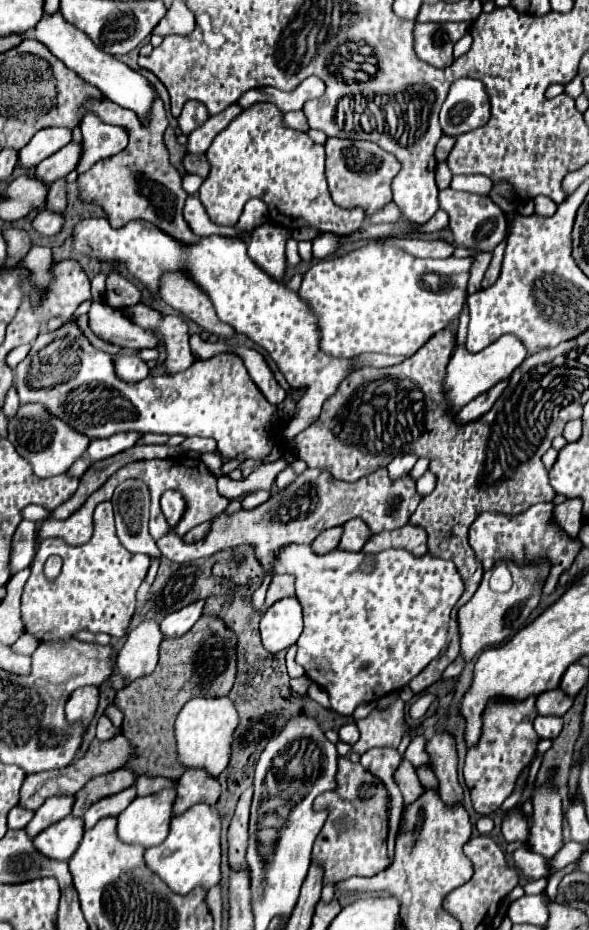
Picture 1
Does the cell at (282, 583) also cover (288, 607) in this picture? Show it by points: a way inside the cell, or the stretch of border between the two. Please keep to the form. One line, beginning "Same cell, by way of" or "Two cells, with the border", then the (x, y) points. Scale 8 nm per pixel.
Two cells, with the border (265, 610), (269, 609), (271, 606), (273, 606), (273, 604), (275, 604), (275, 602), (281, 600), (281, 598), (288, 598), (295, 595)

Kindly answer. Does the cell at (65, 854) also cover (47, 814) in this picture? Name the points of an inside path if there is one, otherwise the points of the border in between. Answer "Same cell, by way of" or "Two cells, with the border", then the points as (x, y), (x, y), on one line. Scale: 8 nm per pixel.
Two cells, with the border (32, 839), (37, 834), (43, 832), (43, 830), (49, 828), (49, 826), (70, 815)

